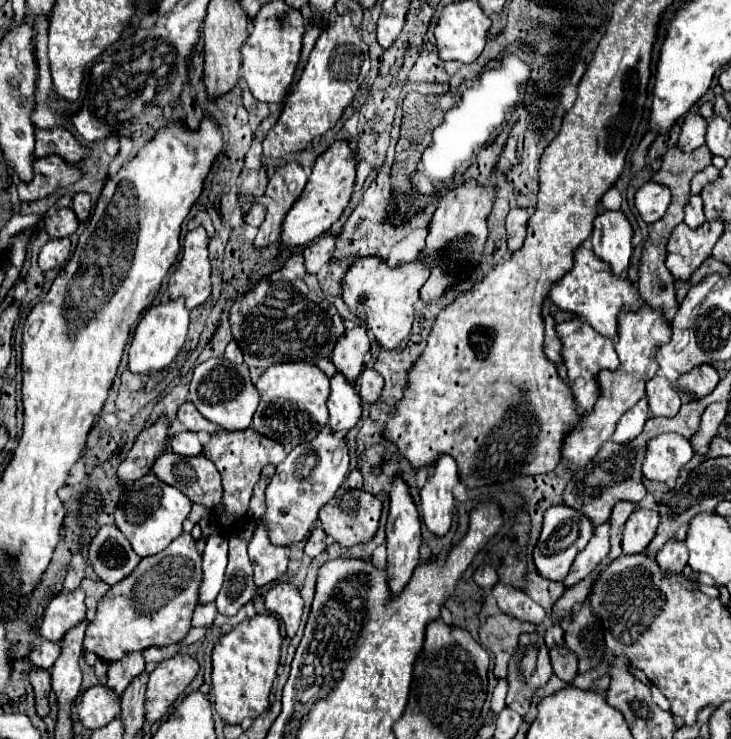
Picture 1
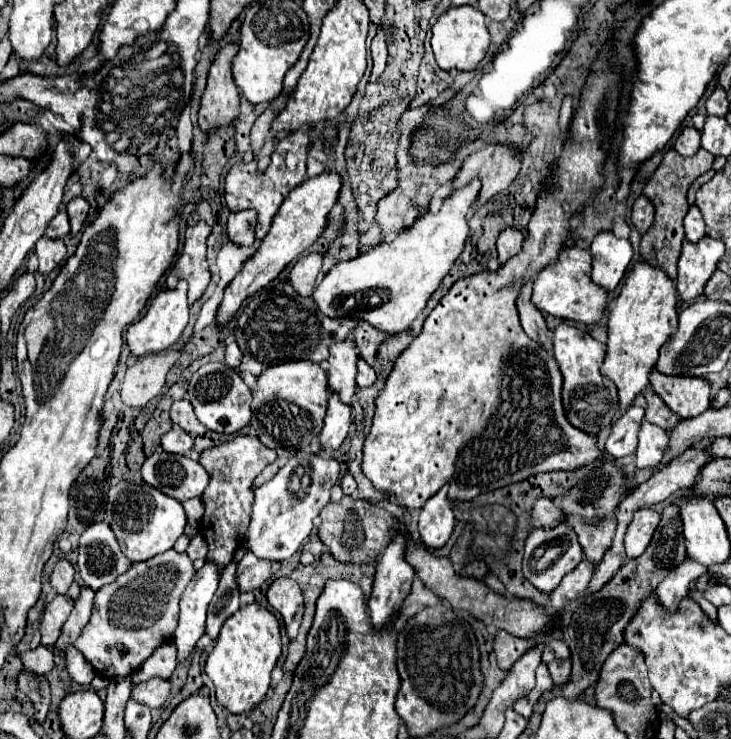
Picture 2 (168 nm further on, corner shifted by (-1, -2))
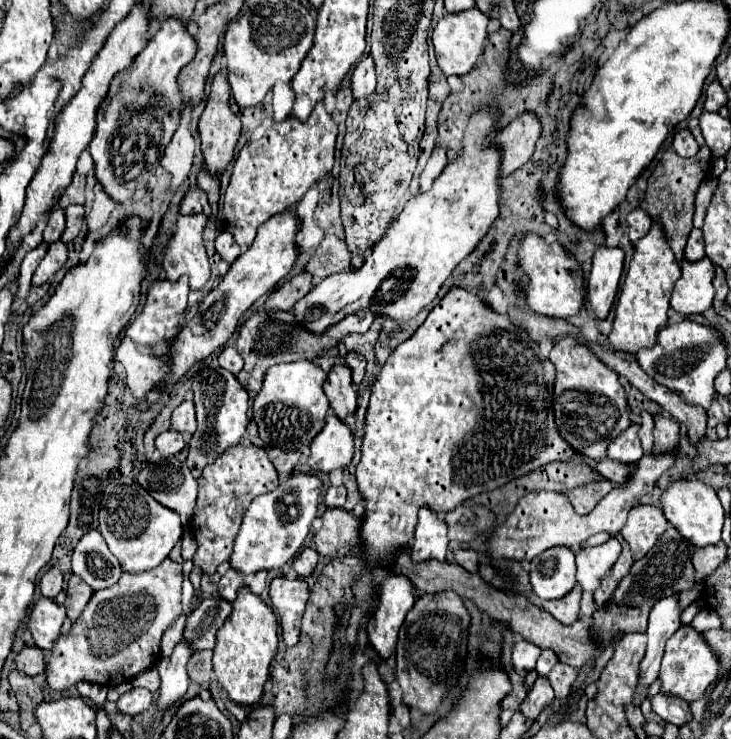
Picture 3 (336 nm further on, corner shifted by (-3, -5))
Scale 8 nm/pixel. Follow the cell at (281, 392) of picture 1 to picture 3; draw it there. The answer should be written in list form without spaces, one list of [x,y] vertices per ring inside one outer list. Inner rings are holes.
[[[297,360],[289,364],[275,364],[265,372],[263,388],[253,402],[253,420],[259,426],[259,436],[267,448],[299,450],[307,448],[311,440],[325,426],[329,402],[323,392],[327,374],[311,360]]]

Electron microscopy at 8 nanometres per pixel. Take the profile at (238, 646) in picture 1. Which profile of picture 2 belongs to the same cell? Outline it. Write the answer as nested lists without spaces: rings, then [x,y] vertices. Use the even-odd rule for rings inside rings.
[[[257,603],[241,607],[233,617],[229,617],[223,623],[215,647],[209,653],[205,665],[205,673],[215,685],[219,705],[229,709],[231,713],[253,711],[263,701],[269,689],[271,671],[277,665],[279,655],[281,655],[281,627],[275,615]]]

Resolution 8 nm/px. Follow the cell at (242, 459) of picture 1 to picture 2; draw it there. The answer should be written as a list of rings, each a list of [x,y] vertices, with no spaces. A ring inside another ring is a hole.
[[[237,435],[235,439],[205,449],[201,453],[199,463],[211,475],[209,487],[201,497],[205,505],[205,515],[199,523],[199,533],[209,543],[207,559],[219,563],[221,567],[225,567],[233,559],[233,553],[243,543],[245,531],[249,527],[249,515],[253,511],[253,479],[275,459],[277,453],[251,435]]]

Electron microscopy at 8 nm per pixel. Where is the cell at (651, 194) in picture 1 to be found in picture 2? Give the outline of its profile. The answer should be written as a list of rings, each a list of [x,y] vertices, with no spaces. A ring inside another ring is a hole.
[[[639,195],[635,205],[633,205],[633,213],[631,213],[631,221],[637,227],[637,231],[643,235],[651,225],[653,225],[653,217],[655,217],[655,207],[653,203],[645,197]]]

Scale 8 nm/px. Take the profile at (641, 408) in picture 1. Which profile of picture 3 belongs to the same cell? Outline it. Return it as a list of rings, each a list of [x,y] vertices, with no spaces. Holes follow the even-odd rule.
[[[571,336],[561,338],[551,354],[557,376],[555,376],[555,424],[563,440],[587,460],[603,460],[605,456],[623,464],[635,464],[643,458],[643,448],[637,436],[639,426],[631,424],[627,414],[625,390],[615,372],[611,372],[589,348],[571,340]],[[631,424],[631,426],[629,426]],[[629,426],[629,428],[627,428]],[[627,428],[627,430],[625,430]],[[625,430],[625,432],[623,432]],[[623,432],[623,434],[621,434]],[[619,434],[619,436],[617,436]],[[615,438],[615,440],[611,440]],[[611,442],[611,446],[609,446]],[[609,446],[609,450],[607,450]]]

